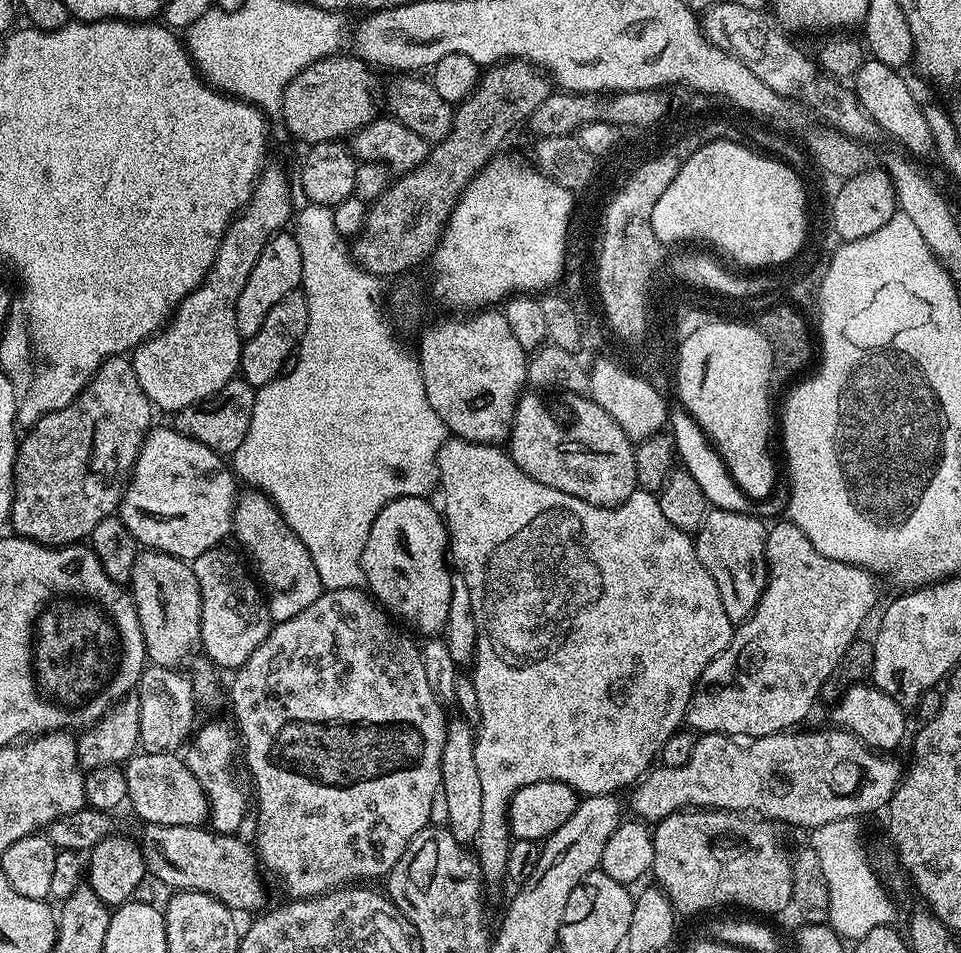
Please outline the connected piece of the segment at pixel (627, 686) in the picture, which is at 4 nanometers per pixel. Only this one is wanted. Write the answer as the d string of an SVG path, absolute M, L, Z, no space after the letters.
M449 438L442 450L438 450L436 465L440 471L438 492L444 495L442 515L448 526L450 556L455 567L456 564L460 567L458 574L466 578L470 603L474 606L476 655L470 675L481 711L481 722L475 733L474 763L482 781L482 826L474 841L474 855L480 861L480 875L492 885L503 881L507 874L510 833L506 813L514 793L522 790L522 786L547 780L562 782L584 796L610 796L619 793L619 788L635 785L653 767L666 738L673 736L685 723L698 678L732 641L734 622L722 606L722 594L718 594L710 570L706 570L698 558L693 537L668 521L653 493L637 490L616 508L599 508L582 502L582 498L554 490L554 486L542 486L542 482L526 475L503 447L471 444L459 438Z

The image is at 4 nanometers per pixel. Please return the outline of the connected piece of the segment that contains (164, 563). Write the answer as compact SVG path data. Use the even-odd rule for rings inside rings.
M144 550L139 553L134 562L134 570L132 571L132 579L130 581L130 591L132 594L132 601L134 606L138 610L138 622L142 626L142 638L144 639L144 645L146 646L146 654L148 660L153 665L158 667L166 667L170 669L179 669L184 659L191 654L192 651L197 651L200 643L200 615L202 614L202 598L200 597L200 591L198 590L198 578L194 578L194 570L191 563L187 560L180 560L177 556L171 556L165 552L154 552L151 550Z

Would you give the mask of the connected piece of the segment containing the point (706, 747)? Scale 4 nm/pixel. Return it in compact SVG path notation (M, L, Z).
M831 726L832 728L816 728L813 732L800 732L804 730L775 732L769 736L758 736L749 739L747 742L737 742L731 736L719 736L713 732L701 735L694 746L694 754L690 754L690 762L686 762L686 766L674 766L673 768L665 768L656 766L651 769L631 789L632 792L632 808L637 817L645 822L655 822L666 818L675 812L683 812L685 810L723 810L725 812L738 812L741 814L755 814L760 818L767 818L772 822L779 822L781 825L793 824L796 828L805 828L811 830L818 826L826 826L826 822L838 822L839 820L851 820L853 818L861 818L867 812L876 812L885 807L888 799L894 794L894 790L900 784L902 775L902 764L896 760L891 760L891 755L881 754L879 751L873 750L867 744L863 744L861 740L853 732L845 732L839 726Z

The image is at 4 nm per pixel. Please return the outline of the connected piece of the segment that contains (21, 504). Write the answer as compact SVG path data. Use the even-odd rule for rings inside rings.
M127 355L111 356L96 371L92 381L85 386L78 399L70 402L70 406L65 408L53 407L53 412L48 412L28 433L23 433L16 449L16 493L12 499L12 530L17 536L24 536L28 540L37 540L40 544L51 544L59 546L62 544L74 544L84 542L91 537L94 526L102 522L102 518L113 515L120 507L120 497L124 495L125 487L130 479L130 473L133 466L136 465L136 459L140 453L140 448L144 445L144 437L148 435L153 427L152 412L153 404L146 398L142 390L142 385L138 382L138 374L134 374L134 366Z

